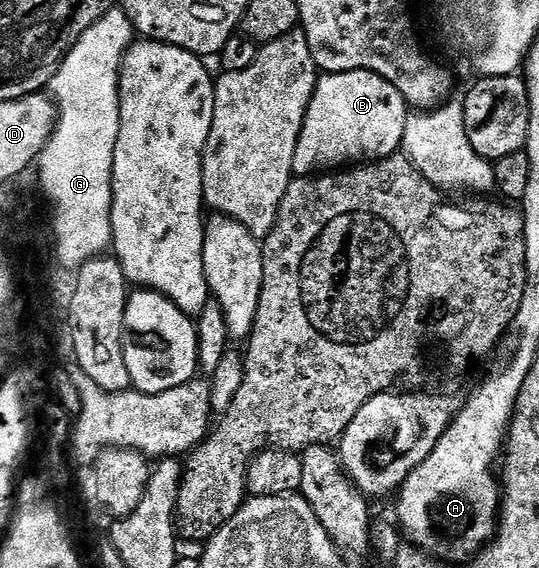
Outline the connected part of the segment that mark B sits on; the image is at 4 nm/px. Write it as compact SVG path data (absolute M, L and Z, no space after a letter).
M355 69L345 73L324 73L316 82L316 89L302 123L300 138L294 151L293 174L319 175L325 171L336 171L353 163L371 163L382 157L393 156L403 146L406 123L410 107L404 96L384 77L365 69Z

